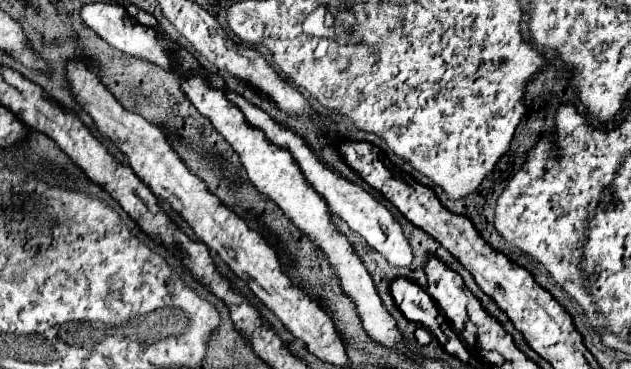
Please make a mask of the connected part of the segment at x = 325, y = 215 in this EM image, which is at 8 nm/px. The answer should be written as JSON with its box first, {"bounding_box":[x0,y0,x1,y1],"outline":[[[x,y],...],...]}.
{"bounding_box":[180,76,404,352],"outline":[[[192,76],[192,78],[186,78],[180,82],[182,84],[182,90],[186,92],[186,96],[190,98],[190,102],[198,108],[198,112],[206,118],[210,118],[210,122],[214,124],[214,128],[230,142],[230,146],[240,154],[240,160],[242,160],[242,166],[250,178],[250,182],[262,192],[266,194],[268,198],[272,198],[282,210],[284,214],[302,230],[306,232],[316,246],[320,246],[330,264],[336,268],[336,274],[342,282],[342,290],[356,302],[356,310],[360,314],[360,320],[362,320],[362,326],[366,328],[366,332],[370,334],[370,338],[374,338],[376,342],[384,344],[384,346],[398,346],[400,352],[404,352],[404,344],[402,344],[402,338],[400,338],[400,332],[396,328],[396,322],[394,318],[386,312],[386,308],[382,306],[382,300],[380,296],[376,294],[376,288],[374,288],[374,282],[370,278],[370,274],[366,272],[364,264],[356,258],[356,254],[352,252],[350,248],[350,242],[338,234],[330,222],[330,212],[328,212],[328,206],[326,202],[320,198],[320,194],[316,194],[310,184],[304,180],[302,172],[298,170],[294,158],[290,156],[288,150],[284,148],[278,148],[274,144],[270,144],[266,140],[266,136],[256,130],[256,128],[250,128],[244,120],[244,114],[232,104],[226,100],[224,92],[222,90],[216,90],[216,88],[210,88],[208,82],[200,76]]]}

